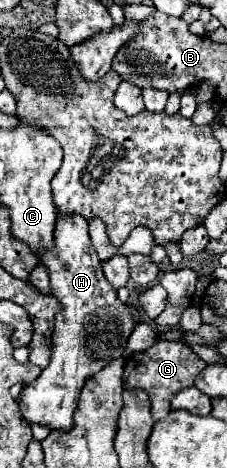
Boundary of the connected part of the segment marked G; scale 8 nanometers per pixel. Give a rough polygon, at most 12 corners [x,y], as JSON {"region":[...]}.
{"region":[[181,342],[126,360],[124,390],[150,396],[154,422],[192,386],[204,360]]}

